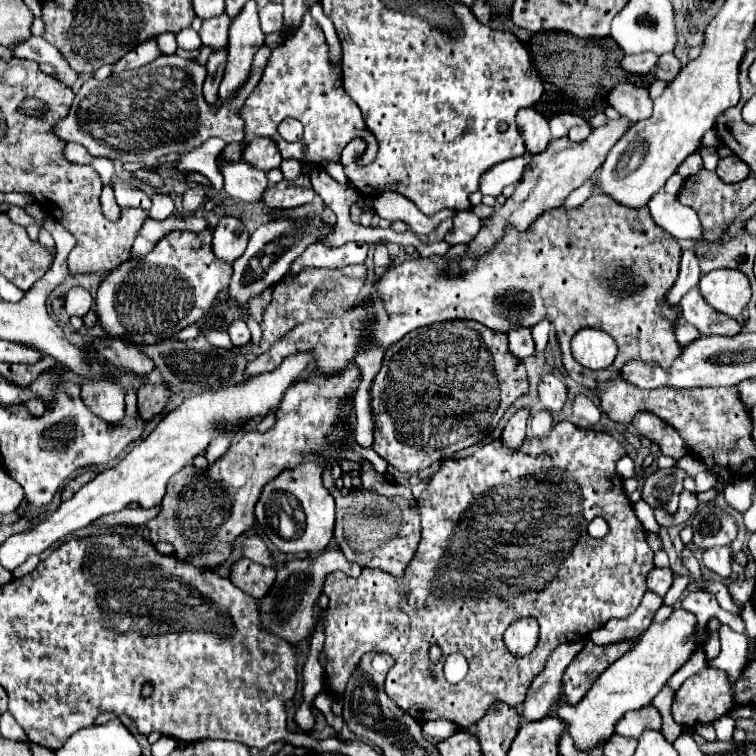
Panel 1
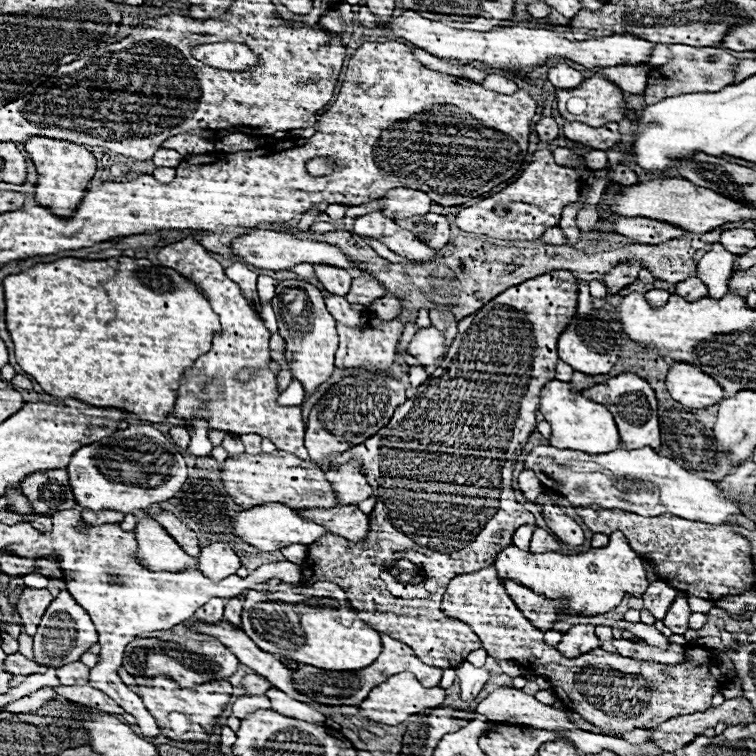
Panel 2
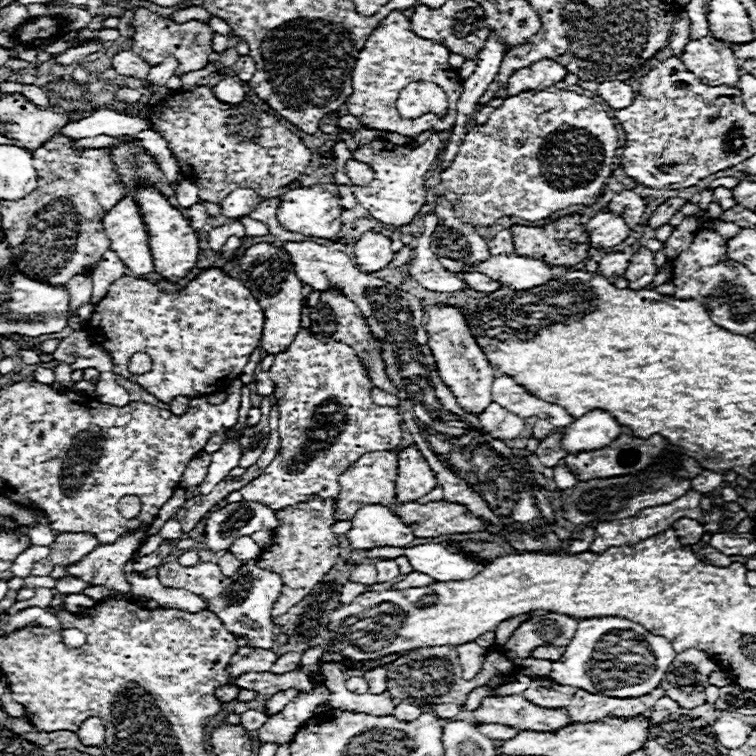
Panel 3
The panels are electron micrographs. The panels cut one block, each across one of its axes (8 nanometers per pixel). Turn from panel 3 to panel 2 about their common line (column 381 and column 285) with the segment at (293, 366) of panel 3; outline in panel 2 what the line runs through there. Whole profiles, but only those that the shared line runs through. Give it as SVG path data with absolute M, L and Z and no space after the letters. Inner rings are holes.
M180 240L177 243L161 247L158 252L161 266L174 268L184 278L192 280L196 288L210 300L214 312L220 316L220 332L212 338L212 348L204 356L198 356L192 364L196 372L184 372L176 396L176 404L172 408L172 416L184 420L188 426L196 420L196 414L206 410L208 428L222 430L226 434L242 436L242 434L258 434L276 444L278 450L286 450L296 454L302 460L308 460L308 452L304 448L304 420L300 406L278 406L278 384L276 374L270 368L270 348L268 340L272 332L264 326L264 320L250 304L242 298L242 290L236 282L232 282L221 264L202 245L192 240ZM242 368L252 370L252 378L248 382L238 380L238 372Z

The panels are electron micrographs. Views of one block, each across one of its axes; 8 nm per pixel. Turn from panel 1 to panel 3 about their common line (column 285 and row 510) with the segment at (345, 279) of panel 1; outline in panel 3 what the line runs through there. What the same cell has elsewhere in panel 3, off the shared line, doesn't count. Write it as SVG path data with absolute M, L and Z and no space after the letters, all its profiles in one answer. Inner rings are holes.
M308 500L304 504L296 504L292 508L284 508L276 512L280 518L280 526L274 530L274 544L270 550L260 554L260 564L280 572L284 580L284 588L278 600L272 606L272 614L286 614L292 606L296 606L332 568L336 562L340 548L338 536L330 530L336 522L334 518L334 500Z

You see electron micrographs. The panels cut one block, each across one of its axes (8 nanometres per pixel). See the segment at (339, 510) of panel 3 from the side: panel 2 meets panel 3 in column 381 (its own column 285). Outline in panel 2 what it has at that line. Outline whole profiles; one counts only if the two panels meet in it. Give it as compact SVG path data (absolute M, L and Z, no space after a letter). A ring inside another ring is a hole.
M276 450L272 454L240 454L238 458L228 458L222 466L222 484L238 506L252 508L256 504L282 502L290 508L334 508L338 498L324 476L324 470L310 462L300 460L290 452Z

